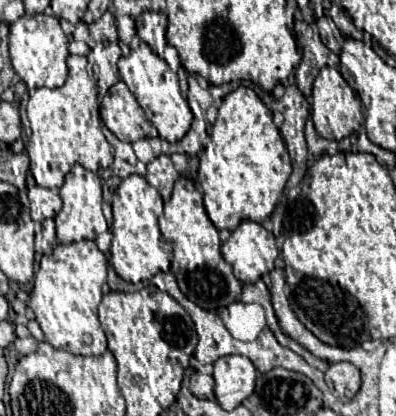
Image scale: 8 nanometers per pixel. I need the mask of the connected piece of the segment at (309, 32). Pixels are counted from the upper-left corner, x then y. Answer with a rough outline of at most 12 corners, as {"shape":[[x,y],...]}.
{"shape":[[295,22],[303,58],[297,88],[309,98],[319,70],[337,58],[307,22]]}

